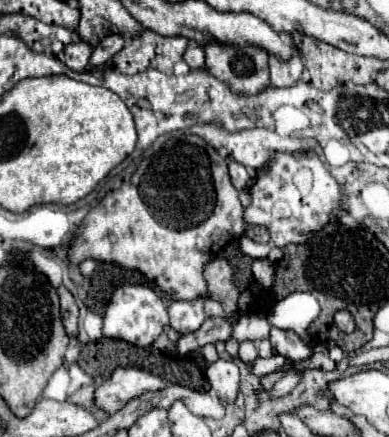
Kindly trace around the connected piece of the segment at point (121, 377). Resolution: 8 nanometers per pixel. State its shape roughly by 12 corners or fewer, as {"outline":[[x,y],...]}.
{"outline":[[118,367],[96,389],[96,405],[110,415],[168,381],[138,369]]}

